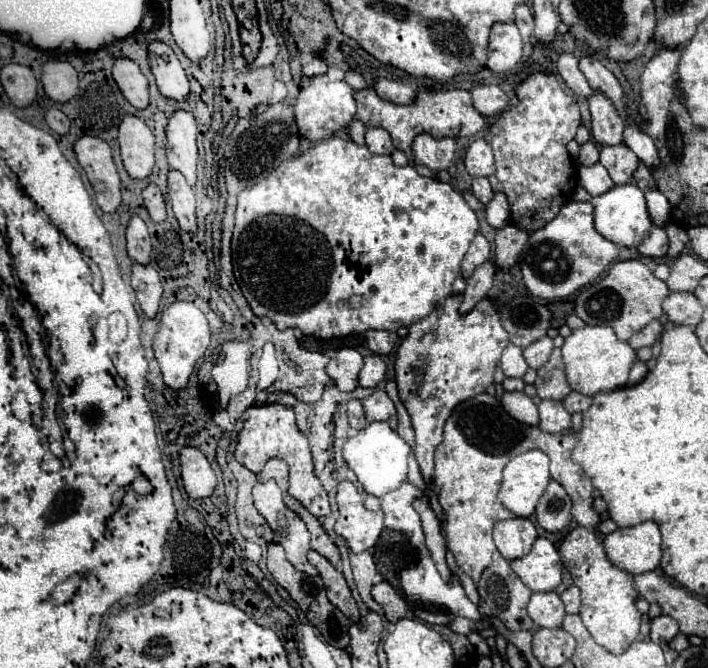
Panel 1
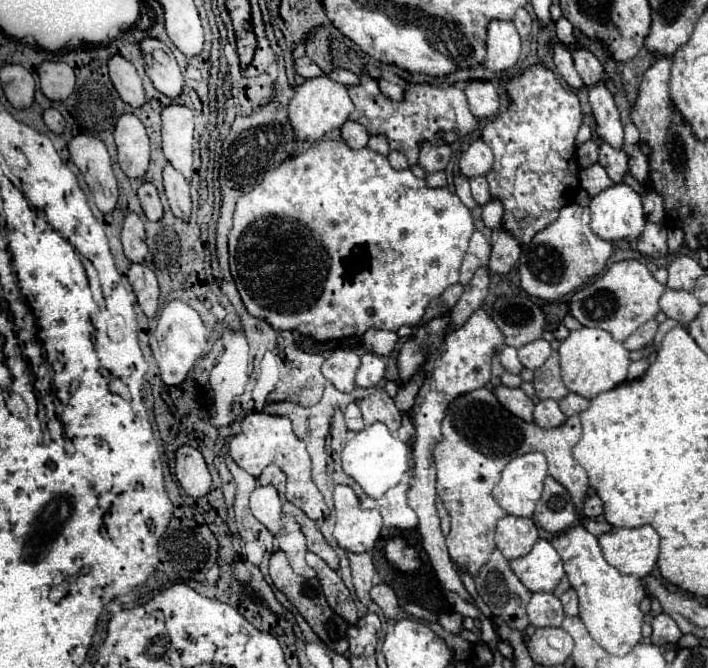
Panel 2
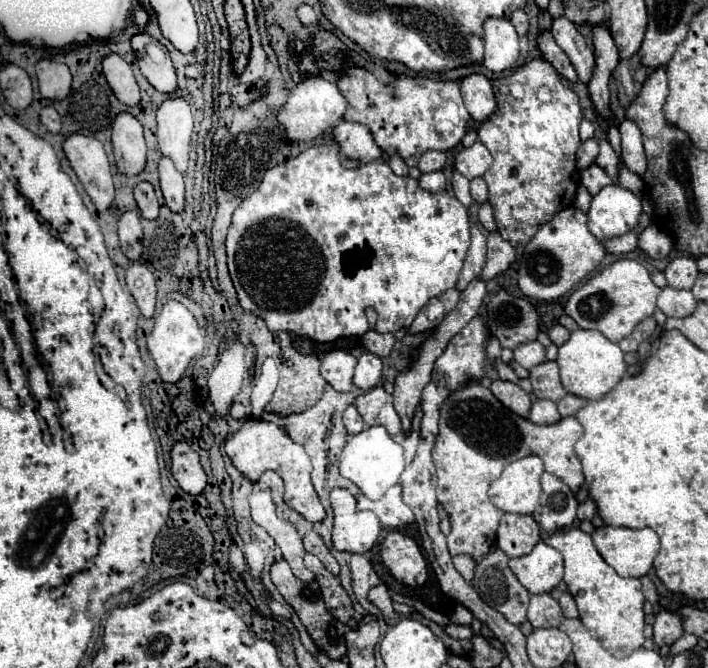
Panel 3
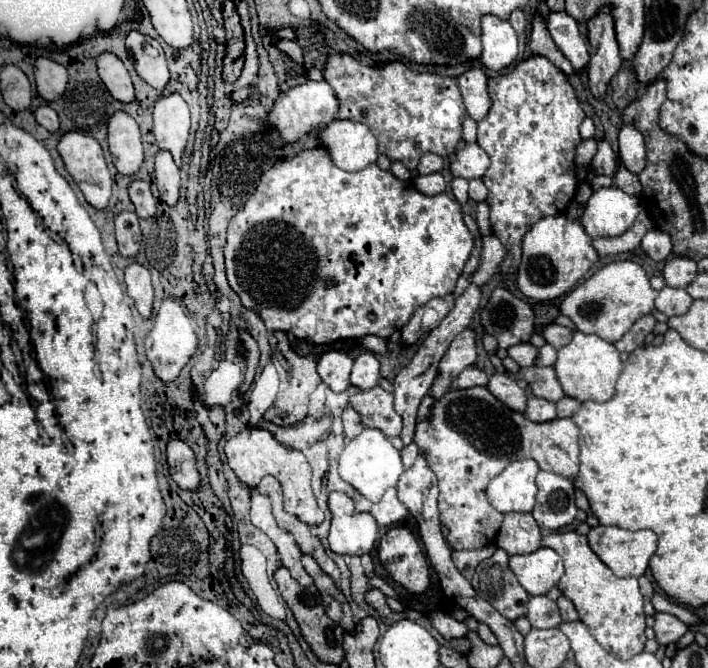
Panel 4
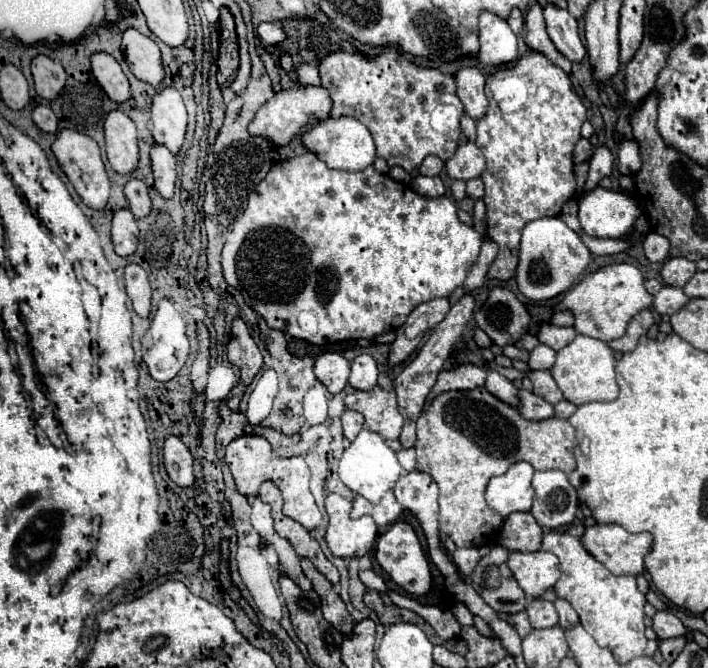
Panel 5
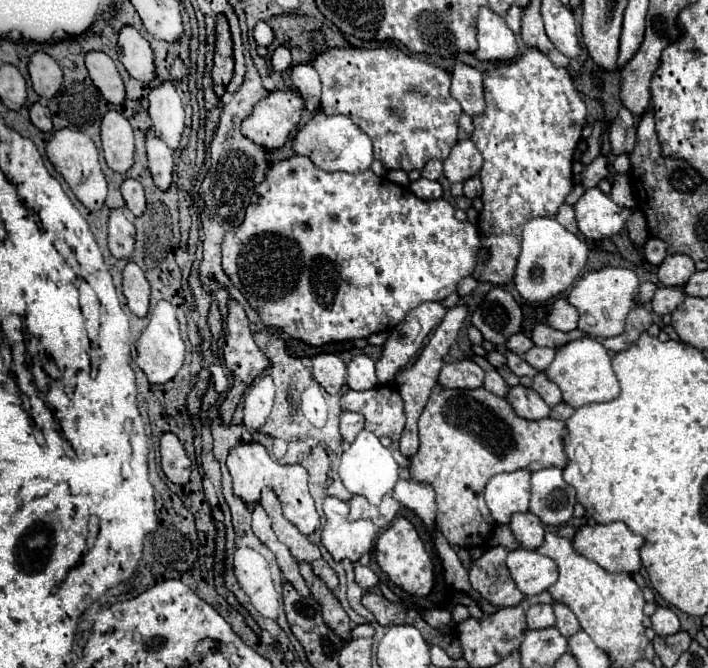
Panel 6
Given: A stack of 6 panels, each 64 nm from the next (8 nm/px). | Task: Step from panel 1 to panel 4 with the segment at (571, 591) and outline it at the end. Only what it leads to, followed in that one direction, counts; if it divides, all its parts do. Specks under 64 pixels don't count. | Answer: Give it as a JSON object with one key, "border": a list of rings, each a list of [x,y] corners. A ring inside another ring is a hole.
{"border":[[[560,596],[556,604],[558,604],[558,608],[560,608],[560,616],[562,616],[564,622],[574,622],[574,620],[578,620],[578,612],[576,612],[574,604],[572,604],[568,598]]]}

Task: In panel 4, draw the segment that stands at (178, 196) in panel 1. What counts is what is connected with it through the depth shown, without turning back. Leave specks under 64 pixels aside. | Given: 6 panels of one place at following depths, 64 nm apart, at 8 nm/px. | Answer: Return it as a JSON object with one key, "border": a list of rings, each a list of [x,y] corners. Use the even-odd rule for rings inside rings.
{"border":[[[158,150],[156,154],[156,186],[160,192],[160,198],[166,204],[174,204],[178,200],[178,184],[180,184],[180,174],[178,166],[168,150]]]}

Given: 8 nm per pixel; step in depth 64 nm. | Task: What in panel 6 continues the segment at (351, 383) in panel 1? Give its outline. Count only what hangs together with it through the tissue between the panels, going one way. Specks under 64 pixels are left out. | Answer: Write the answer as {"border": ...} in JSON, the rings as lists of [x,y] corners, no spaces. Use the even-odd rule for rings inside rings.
{"border":[[[318,354],[312,358],[312,376],[328,394],[338,394],[346,382],[346,364],[336,354]]]}

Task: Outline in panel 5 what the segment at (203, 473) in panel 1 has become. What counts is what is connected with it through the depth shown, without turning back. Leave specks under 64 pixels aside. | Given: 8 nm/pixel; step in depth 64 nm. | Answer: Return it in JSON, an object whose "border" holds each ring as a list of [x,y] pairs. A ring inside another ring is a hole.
{"border":[[[168,436],[164,442],[164,468],[172,482],[178,486],[192,486],[194,474],[192,474],[192,460],[190,450],[182,444],[178,436]]]}

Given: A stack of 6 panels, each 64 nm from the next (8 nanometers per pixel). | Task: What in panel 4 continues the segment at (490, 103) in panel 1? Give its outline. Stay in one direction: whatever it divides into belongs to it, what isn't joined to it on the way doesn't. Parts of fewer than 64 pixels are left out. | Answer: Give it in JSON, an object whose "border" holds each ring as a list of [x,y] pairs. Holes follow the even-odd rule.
{"border":[[[470,68],[462,76],[458,76],[458,86],[464,98],[466,112],[476,122],[482,120],[490,110],[490,96],[488,96],[486,80],[488,78],[480,68]]]}

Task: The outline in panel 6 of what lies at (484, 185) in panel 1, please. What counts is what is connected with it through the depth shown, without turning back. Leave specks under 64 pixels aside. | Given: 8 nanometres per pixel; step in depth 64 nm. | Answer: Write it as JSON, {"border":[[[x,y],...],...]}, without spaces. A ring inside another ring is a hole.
{"border":[[[478,176],[468,178],[464,182],[464,196],[466,198],[476,198],[476,196],[480,196],[480,192],[482,192],[482,184],[480,184],[480,178]]]}

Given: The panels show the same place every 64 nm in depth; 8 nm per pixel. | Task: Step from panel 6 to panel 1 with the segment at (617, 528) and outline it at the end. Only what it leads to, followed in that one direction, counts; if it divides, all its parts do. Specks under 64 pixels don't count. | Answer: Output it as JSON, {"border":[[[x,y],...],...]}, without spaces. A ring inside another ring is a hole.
{"border":[[[654,522],[618,528],[602,538],[606,558],[628,574],[644,574],[660,564],[660,530]]]}

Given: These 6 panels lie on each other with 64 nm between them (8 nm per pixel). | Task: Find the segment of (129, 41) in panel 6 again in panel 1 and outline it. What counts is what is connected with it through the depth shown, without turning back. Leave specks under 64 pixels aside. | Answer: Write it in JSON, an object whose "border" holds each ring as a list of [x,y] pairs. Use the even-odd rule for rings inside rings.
{"border":[[[164,42],[148,44],[148,62],[156,78],[158,90],[172,100],[184,100],[188,94],[188,78],[172,48]]]}

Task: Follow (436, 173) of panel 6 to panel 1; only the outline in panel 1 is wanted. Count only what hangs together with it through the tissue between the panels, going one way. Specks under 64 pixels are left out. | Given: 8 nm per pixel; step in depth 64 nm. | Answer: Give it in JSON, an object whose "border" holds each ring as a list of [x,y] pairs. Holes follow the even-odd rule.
{"border":[[[420,134],[414,140],[414,164],[416,166],[428,166],[432,172],[446,170],[454,160],[456,142],[454,138],[432,138],[428,134]]]}

